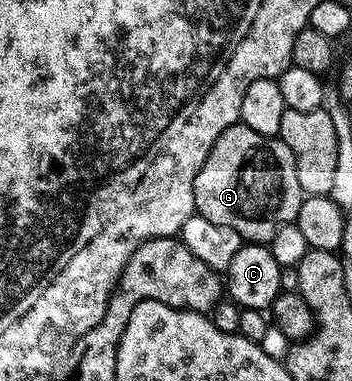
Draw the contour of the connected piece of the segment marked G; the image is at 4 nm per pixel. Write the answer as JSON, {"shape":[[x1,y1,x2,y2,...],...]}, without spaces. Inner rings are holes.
{"shape":[[243,124,226,128,226,132,218,136,214,148,210,148,210,156,206,156,206,164,202,164,198,176,194,176,196,213,206,216,206,220,214,224,226,224,226,228,234,228,234,232,238,232,248,244,271,243,280,226,295,223,305,197,298,180,298,168,294,164,294,152,286,148,279,136,262,136,254,132,254,128]]}

